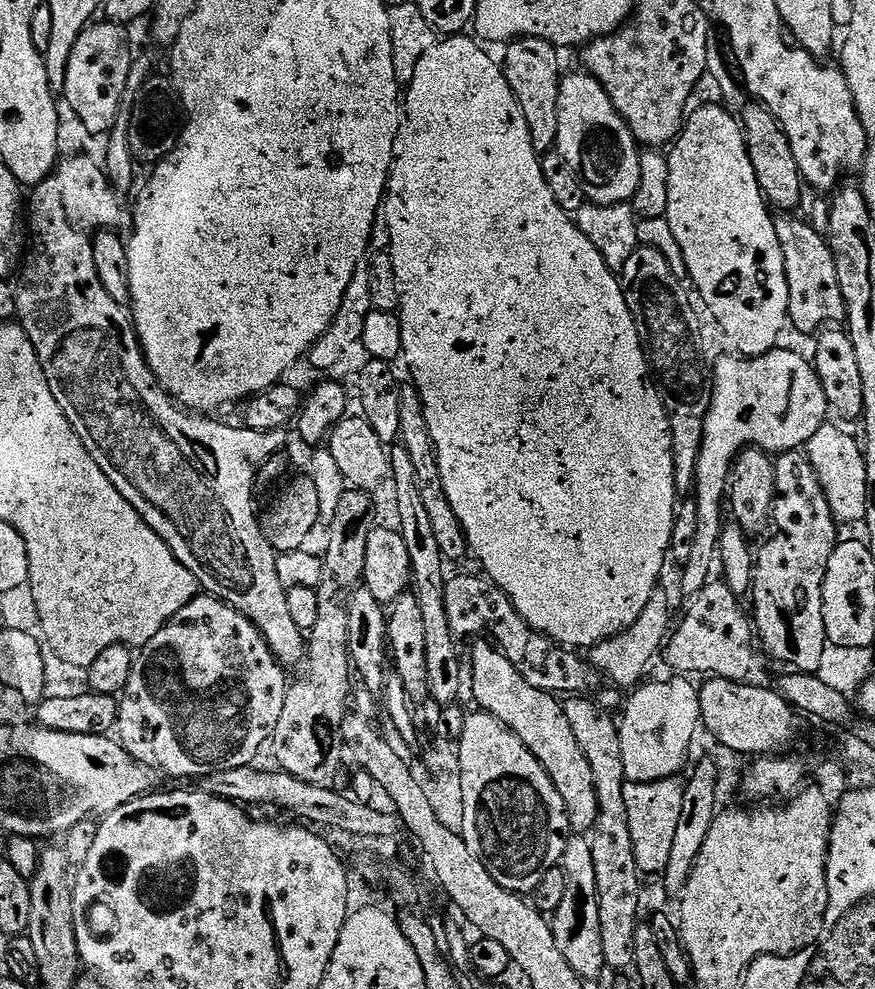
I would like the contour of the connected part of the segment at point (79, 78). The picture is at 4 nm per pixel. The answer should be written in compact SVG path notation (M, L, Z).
M93 22L74 42L70 62L66 66L63 99L68 99L74 115L88 132L103 137L114 126L118 117L123 92L127 90L131 64L134 59L132 44L128 41L129 29L123 24Z

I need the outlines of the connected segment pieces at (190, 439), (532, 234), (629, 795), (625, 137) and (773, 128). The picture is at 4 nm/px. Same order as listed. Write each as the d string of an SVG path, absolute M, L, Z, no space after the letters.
M72 156L69 160L61 159L56 165L56 170L51 172L42 183L35 185L31 192L32 201L29 204L27 201L26 204L26 224L32 227L32 249L29 250L28 261L25 262L24 269L20 272L20 281L15 281L14 284L15 319L26 330L30 342L34 342L38 362L42 362L46 382L50 382L50 390L54 394L58 406L62 406L62 414L66 414L66 418L72 423L72 429L78 434L78 438L84 443L86 450L102 470L102 474L106 474L106 478L110 478L110 482L114 482L118 494L122 494L122 498L126 498L126 502L130 502L130 506L134 506L136 513L159 534L162 542L166 542L166 546L170 546L174 558L178 558L178 562L182 562L182 566L186 566L186 570L190 570L190 574L194 574L201 589L207 595L214 596L217 600L223 600L225 604L238 610L245 618L252 621L252 625L262 634L262 638L266 638L270 650L281 664L291 666L291 664L298 663L299 665L306 655L306 636L301 628L294 626L294 618L290 618L290 606L286 602L288 589L282 586L282 578L278 574L276 565L278 553L270 546L270 542L266 542L266 534L262 534L260 529L258 508L256 512L256 504L252 501L252 487L254 489L257 487L260 468L270 457L277 455L283 449L280 447L284 444L285 433L283 431L253 432L252 429L243 426L231 428L228 424L219 424L216 418L205 418L203 415L193 414L191 411L181 408L168 395L168 391L156 381L150 366L144 361L144 353L140 351L140 341L136 338L135 327L130 323L129 313L118 302L114 302L114 298L110 298L106 286L102 286L102 282L98 278L98 266L94 266L93 233L97 230L119 229L121 227L119 224L124 220L124 208L120 205L121 197L112 187L108 175L104 173L103 167L97 161L95 164L88 156Z
M448 34L437 39L436 44L430 46L426 53L419 58L414 68L413 80L406 86L402 96L402 130L397 134L394 142L394 154L392 155L392 171L388 173L388 187L384 193L382 213L386 216L389 226L390 240L388 248L394 262L394 274L400 287L400 329L402 330L402 353L403 363L408 363L412 371L410 377L420 392L422 406L425 410L426 423L429 426L430 438L436 451L438 470L441 471L442 486L446 490L446 498L450 498L450 506L454 506L454 514L458 514L458 522L462 522L462 530L468 539L468 547L471 555L480 559L480 564L485 568L487 579L498 585L510 598L510 602L518 610L522 617L535 632L543 632L545 636L564 648L573 650L595 649L596 645L610 637L624 632L638 618L650 602L652 596L657 595L656 583L664 572L664 563L669 563L672 551L672 535L674 534L676 511L678 505L678 493L676 491L676 463L672 453L672 431L668 421L668 412L664 408L664 402L657 385L650 379L648 357L644 354L644 348L640 344L640 335L636 324L632 321L630 306L624 297L625 285L617 273L606 266L602 254L598 254L594 242L582 234L575 219L558 202L554 202L554 194L550 186L546 186L546 178L542 174L540 165L542 156L534 150L534 142L530 138L530 126L526 122L526 114L520 105L520 98L516 94L513 81L504 77L502 69L496 65L496 60L487 52L483 43L477 42L468 34Z
M680 778L649 784L625 783L626 818L630 822L630 842L634 842L634 862L638 862L638 870L645 877L659 877L668 868L674 834L678 834L678 822L682 818L684 785Z
M587 71L572 72L565 78L561 84L555 89L558 94L558 134L556 135L555 151L562 154L562 158L566 158L566 162L570 162L570 166L574 166L574 170L584 182L585 197L593 204L626 204L635 196L638 186L640 185L640 157L641 149L638 147L636 139L632 137L632 132L626 126L626 122L622 118L622 114L618 114L618 110L614 106L614 102L610 102L610 98L606 94L606 90L597 82L597 80L588 75Z
M748 102L743 105L742 127L745 131L744 137L748 143L748 153L750 154L750 162L754 162L754 174L758 174L758 182L760 189L764 192L764 199L768 201L773 209L779 210L781 213L788 214L800 204L800 195L806 192L805 185L800 179L800 171L798 170L798 162L794 162L794 150L790 150L790 142L786 138L780 122L777 120L771 110L764 107L759 102Z

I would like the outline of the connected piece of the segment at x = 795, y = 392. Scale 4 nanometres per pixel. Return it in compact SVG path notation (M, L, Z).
M777 346L771 352L761 356L745 358L739 354L724 356L720 361L715 361L712 373L712 401L706 416L704 437L700 447L700 456L696 459L696 487L694 501L697 504L698 526L697 542L688 564L683 565L684 588L689 594L695 594L704 589L709 583L712 564L717 563L718 549L720 546L720 529L726 516L726 497L730 492L730 477L732 465L736 463L737 456L745 448L751 446L760 448L769 454L781 452L794 452L803 449L814 434L829 419L830 409L826 402L826 394L822 390L822 382L818 378L815 367L808 364L796 352L791 352L785 346Z

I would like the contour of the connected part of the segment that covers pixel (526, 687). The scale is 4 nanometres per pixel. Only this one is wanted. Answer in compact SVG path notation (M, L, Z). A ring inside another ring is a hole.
M484 638L477 640L480 641L472 648L472 696L480 703L477 705L498 718L498 722L506 725L511 732L518 734L526 750L538 758L554 782L558 794L562 794L562 802L566 802L573 833L591 833L600 817L594 770L586 760L582 746L578 746L574 730L570 730L563 703L553 693L538 690L538 686L530 686L530 682L526 682L526 678L514 670L514 662L510 662L510 658L506 658L506 654L495 643Z

